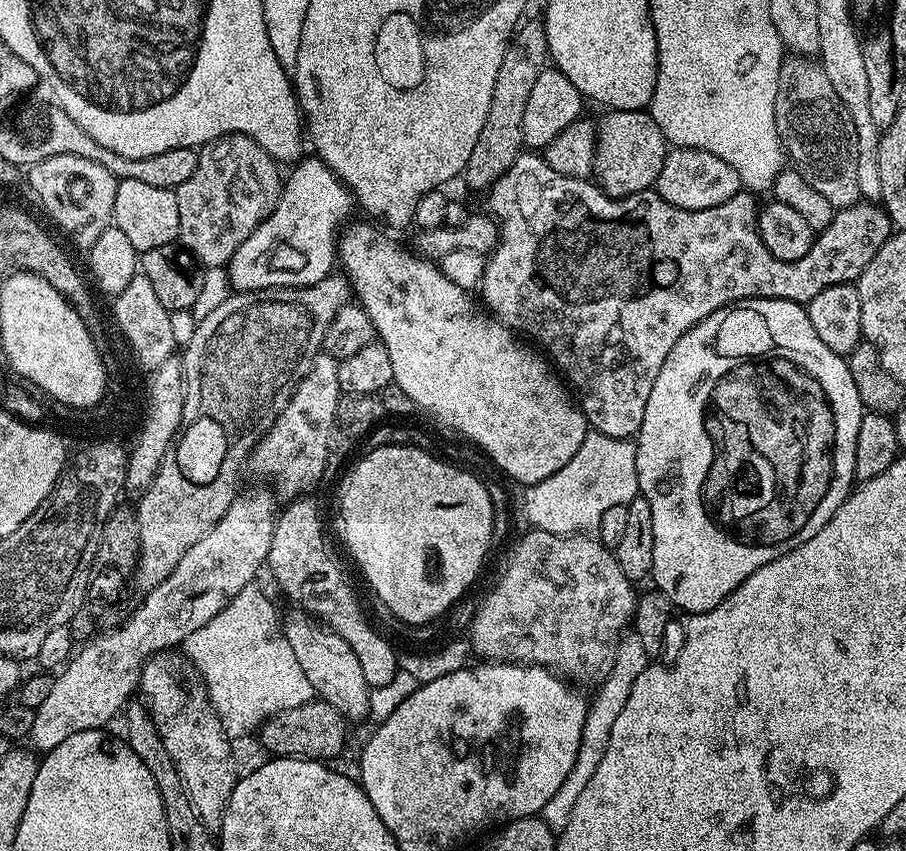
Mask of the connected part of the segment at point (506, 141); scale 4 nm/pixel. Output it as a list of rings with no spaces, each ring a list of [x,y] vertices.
[[[539,19],[527,20],[517,27],[508,41],[502,66],[498,66],[498,82],[494,82],[494,98],[490,98],[490,114],[486,114],[486,126],[482,126],[482,134],[478,134],[470,162],[466,162],[462,173],[462,180],[472,188],[491,188],[498,182],[498,178],[502,178],[502,174],[510,170],[510,166],[514,166],[524,148],[522,113],[526,110],[526,101],[530,99],[534,81],[550,64],[543,23]]]

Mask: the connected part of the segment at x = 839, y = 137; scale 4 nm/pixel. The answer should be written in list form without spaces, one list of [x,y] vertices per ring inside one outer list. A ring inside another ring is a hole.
[[[792,54],[780,67],[776,129],[791,167],[824,195],[834,210],[850,207],[861,199],[854,118],[842,106],[842,98],[826,78],[826,70],[815,59]]]

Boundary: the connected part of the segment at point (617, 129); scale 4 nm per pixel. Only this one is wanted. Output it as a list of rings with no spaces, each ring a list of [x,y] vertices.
[[[651,111],[607,113],[604,121],[599,121],[596,137],[596,157],[594,158],[594,176],[604,193],[608,196],[629,196],[635,192],[647,192],[655,185],[658,174],[662,174],[662,162],[666,162],[670,145],[665,140],[658,122],[654,122]]]

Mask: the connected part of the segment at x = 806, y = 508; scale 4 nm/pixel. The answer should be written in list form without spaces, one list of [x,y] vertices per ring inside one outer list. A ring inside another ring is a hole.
[[[738,300],[726,308],[720,308],[702,322],[698,322],[678,342],[674,350],[666,354],[658,378],[654,378],[654,390],[646,398],[646,414],[642,414],[642,426],[634,437],[636,445],[636,473],[640,483],[640,495],[650,502],[650,515],[654,518],[654,566],[651,583],[681,613],[695,614],[714,610],[737,588],[754,570],[782,558],[794,546],[802,546],[842,506],[842,502],[853,491],[856,480],[856,443],[858,430],[865,414],[865,407],[860,401],[858,386],[850,378],[848,361],[845,357],[834,354],[810,326],[808,309],[805,305],[795,304],[789,300]]]

